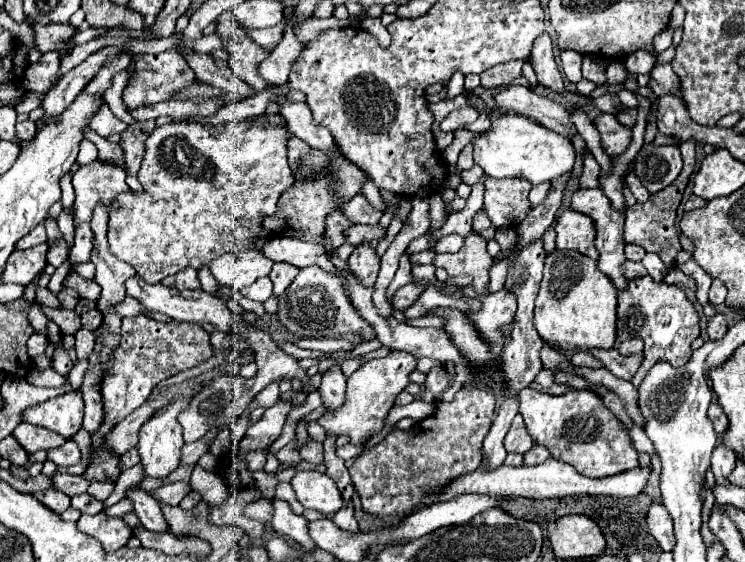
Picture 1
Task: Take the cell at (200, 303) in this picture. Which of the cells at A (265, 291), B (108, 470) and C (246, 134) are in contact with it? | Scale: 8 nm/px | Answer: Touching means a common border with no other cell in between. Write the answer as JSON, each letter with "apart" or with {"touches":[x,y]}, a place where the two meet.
{"A":"apart","B":{"touches":[187,321]},"C":{"touches":[147,280]}}

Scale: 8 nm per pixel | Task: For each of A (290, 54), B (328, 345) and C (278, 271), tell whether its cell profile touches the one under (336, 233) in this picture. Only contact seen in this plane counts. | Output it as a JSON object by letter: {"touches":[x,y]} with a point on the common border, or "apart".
{"A":"apart","B":"apart","C":"apart"}

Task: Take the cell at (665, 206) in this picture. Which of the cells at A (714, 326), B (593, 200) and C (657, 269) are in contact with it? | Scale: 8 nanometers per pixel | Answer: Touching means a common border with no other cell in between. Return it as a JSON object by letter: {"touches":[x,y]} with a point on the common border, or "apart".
{"A":"apart","B":{"touches":[622,228]},"C":{"touches":[660,258]}}

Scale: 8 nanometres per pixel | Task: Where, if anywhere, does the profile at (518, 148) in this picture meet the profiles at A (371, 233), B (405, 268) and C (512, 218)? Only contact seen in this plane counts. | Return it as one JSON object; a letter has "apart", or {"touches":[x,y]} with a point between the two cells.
{"A":"apart","B":"apart","C":{"touches":[511,178]}}

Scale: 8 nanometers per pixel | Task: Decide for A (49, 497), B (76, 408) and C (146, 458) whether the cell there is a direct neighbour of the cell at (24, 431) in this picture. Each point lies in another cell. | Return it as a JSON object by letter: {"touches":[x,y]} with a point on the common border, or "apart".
{"A":"apart","B":{"touches":[44,427]},"C":"apart"}

